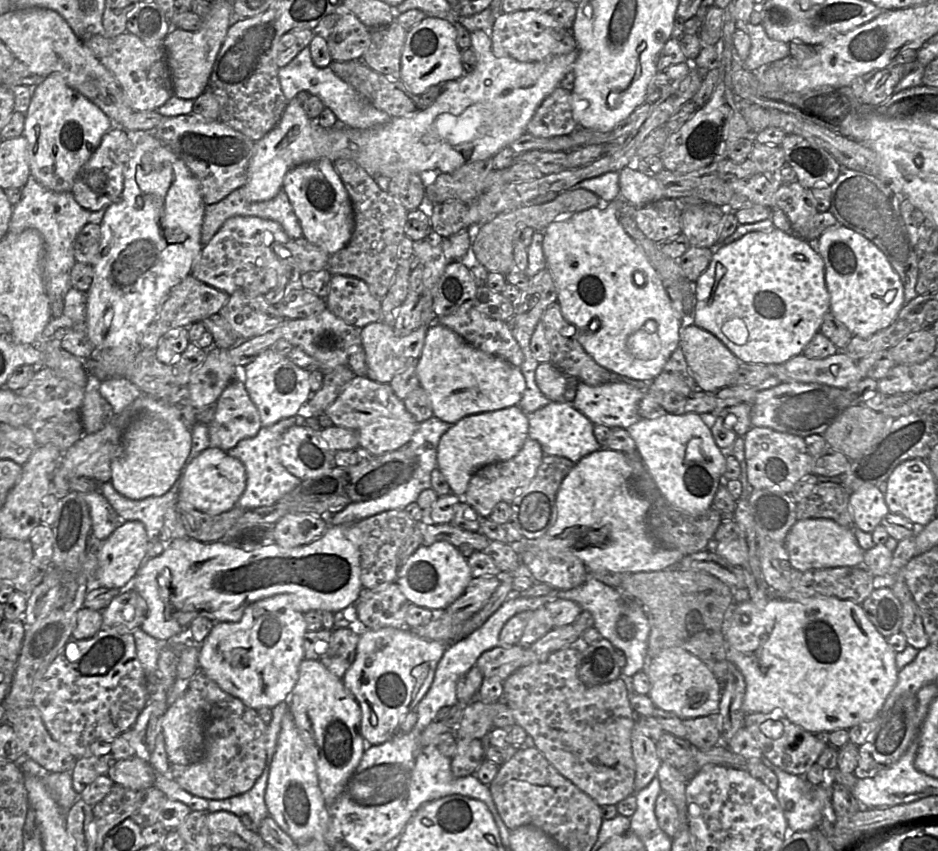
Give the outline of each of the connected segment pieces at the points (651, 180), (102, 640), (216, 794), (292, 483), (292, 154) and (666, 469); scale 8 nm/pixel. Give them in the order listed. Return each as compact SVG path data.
M623 168L619 172L620 196L637 208L665 198L664 191L654 175Z
M124 626L102 627L94 636L76 640L71 638L59 654L34 682L32 704L38 709L51 737L65 746L78 760L99 755L101 744L111 743L129 730L148 702L149 684L136 654L132 631Z
M198 671L191 678L184 697L185 699L201 699L202 755L186 766L170 765L170 777L186 792L206 800L223 800L249 791L266 765L266 723L258 716L256 710L222 690L202 671Z
M296 415L282 419L271 426L262 426L254 437L243 439L236 446L225 451L229 456L241 461L246 471L246 488L235 506L246 511L272 506L301 483L302 480L288 472L281 464L278 456L278 447L282 435L291 426L304 425L304 421L305 418Z
M483 30L473 31L471 32L470 38L470 48L472 48L476 55L476 65L474 69L470 73L464 73L464 75L457 80L447 81L444 84L442 84L442 91L435 100L435 102L427 109L422 110L421 112L417 113L412 117L391 118L388 123L369 129L353 129L347 127L342 123L338 123L338 120L333 127L324 128L318 125L314 119L311 119L307 116L302 106L298 103L296 97L289 100L277 125L264 137L262 137L260 140L254 143L253 154L248 166L247 181L242 186L244 188L245 198L250 202L261 202L272 199L282 189L284 176L289 170L293 169L298 165L314 162L320 159L328 159L332 163L339 159L352 160L355 163L357 163L362 169L364 169L364 171L372 178L374 176L384 176L388 179L391 179L399 173L410 173L420 175L423 172L452 172L465 164L492 158L500 150L509 147L513 142L515 142L522 135L527 133L527 125L533 117L533 115L535 114L537 108L540 106L540 104L546 97L548 97L556 88L560 86L560 82L565 77L565 75L568 72L572 71L573 65L578 57L578 50L575 49L563 55L550 56L541 61L520 62L508 56L496 57L493 54L492 40L489 36L489 32L485 32Z
M666 414L657 418L641 418L627 431L637 445L637 454L654 479L663 497L674 507L690 515L701 515L713 506L714 495L725 471L725 451L717 446L711 429L700 414Z

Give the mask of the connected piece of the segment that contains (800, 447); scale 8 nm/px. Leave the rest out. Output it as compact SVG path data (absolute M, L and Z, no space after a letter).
M752 427L744 435L747 479L753 489L790 494L794 486L812 473L812 459L804 438L766 427Z

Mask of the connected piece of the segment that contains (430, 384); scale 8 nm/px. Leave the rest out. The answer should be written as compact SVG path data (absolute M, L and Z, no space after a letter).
M437 322L428 329L416 372L420 387L429 396L433 416L449 424L455 424L466 416L518 406L526 389L520 367L473 347Z

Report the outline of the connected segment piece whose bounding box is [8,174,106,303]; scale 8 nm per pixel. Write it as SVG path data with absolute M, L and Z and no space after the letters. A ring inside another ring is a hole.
M30 174L21 189L21 198L13 207L8 226L9 233L20 233L33 228L40 232L45 244L43 262L43 281L45 292L51 301L64 300L71 288L70 273L76 263L74 258L74 242L81 229L89 223L100 225L106 208L89 211L82 208L71 192L54 192L40 185Z

